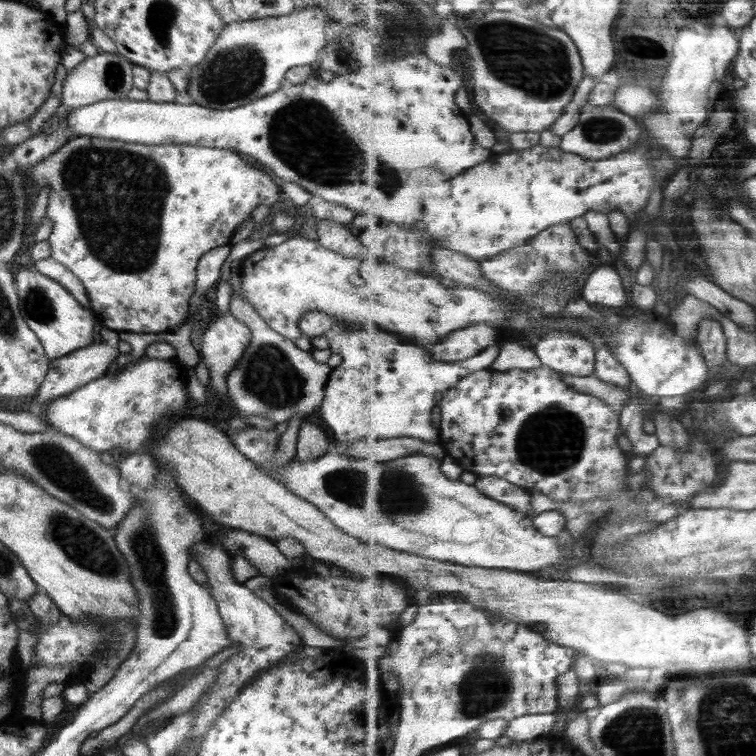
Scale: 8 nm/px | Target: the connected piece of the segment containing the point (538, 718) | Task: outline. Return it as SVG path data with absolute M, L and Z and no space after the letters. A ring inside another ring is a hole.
M528 714L528 716L520 716L514 718L510 722L510 728L506 732L506 736L515 741L534 740L544 736L554 730L558 718L556 714Z

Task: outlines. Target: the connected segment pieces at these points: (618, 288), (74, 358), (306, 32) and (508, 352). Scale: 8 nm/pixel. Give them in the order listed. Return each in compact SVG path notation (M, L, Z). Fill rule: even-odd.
M606 264L598 268L591 276L592 280L584 287L583 298L590 302L608 304L606 308L626 306L628 300L624 298L623 276L618 268L612 268L611 264Z
M114 330L102 333L103 336L100 342L90 344L85 348L78 348L66 356L51 360L47 376L43 384L40 385L40 388L37 390L38 395L34 398L34 404L36 404L36 406L33 406L34 412L36 411L37 414L42 414L42 411L49 406L54 398L60 398L60 396L64 396L64 394L70 394L70 392L78 390L78 388L88 384L88 382L108 374L108 365L120 357L120 353L117 349L120 340L118 333L118 331Z
M297 8L288 16L268 16L224 25L216 43L208 49L206 57L200 63L189 67L188 101L212 110L232 110L276 92L285 82L288 69L318 62L326 45L326 27L330 27L330 24L330 18L322 9Z
M510 342L501 343L500 358L496 360L496 366L492 370L497 372L509 372L512 370L533 370L542 368L542 360L538 357L533 347L524 347Z

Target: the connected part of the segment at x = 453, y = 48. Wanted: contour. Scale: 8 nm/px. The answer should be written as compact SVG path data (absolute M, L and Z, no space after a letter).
M451 19L440 32L431 36L428 42L428 56L448 67L452 67L452 58L454 59L455 54L468 45L466 36L456 26L456 22Z

